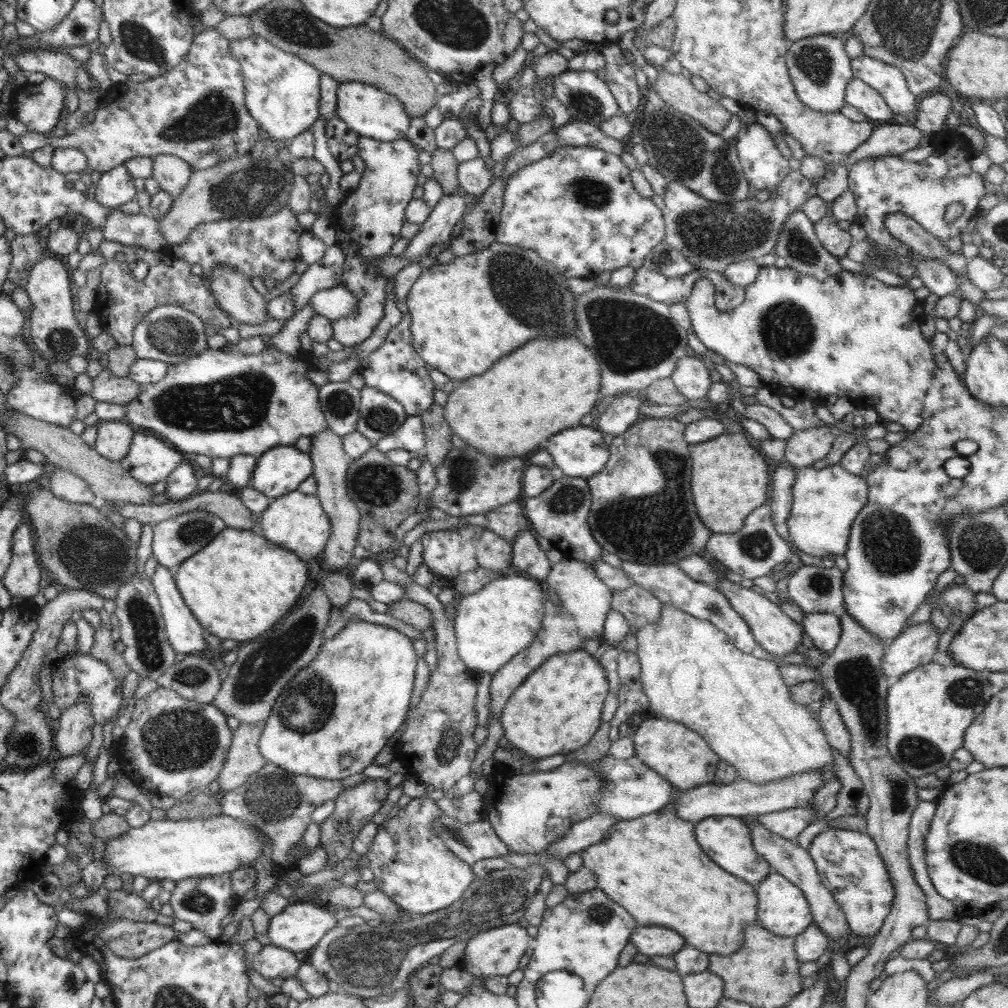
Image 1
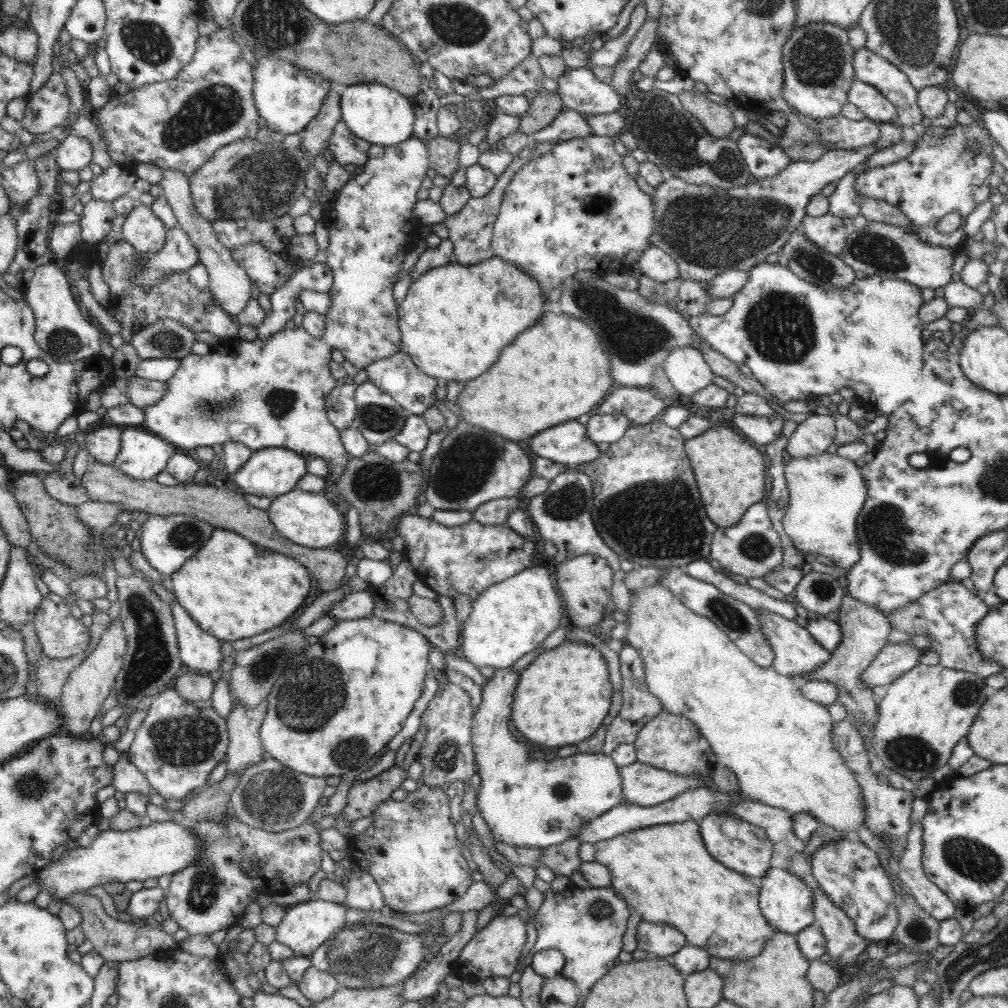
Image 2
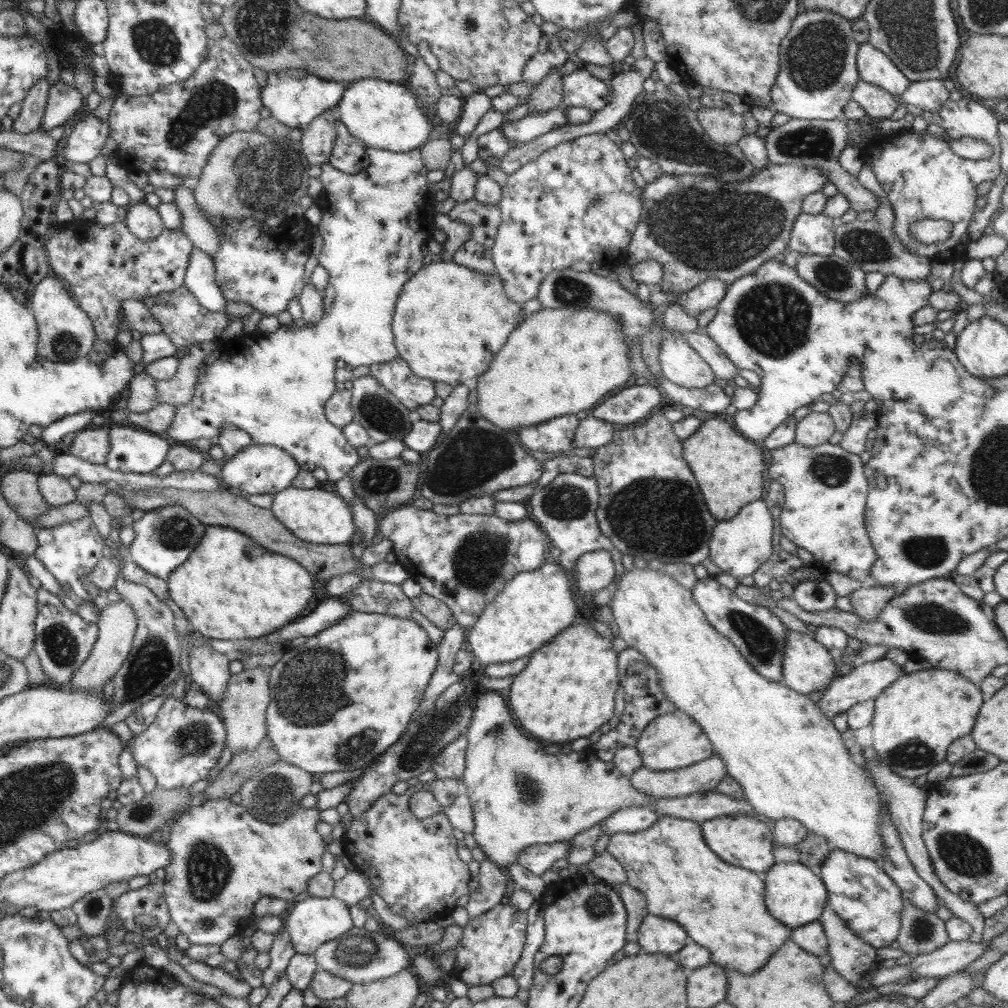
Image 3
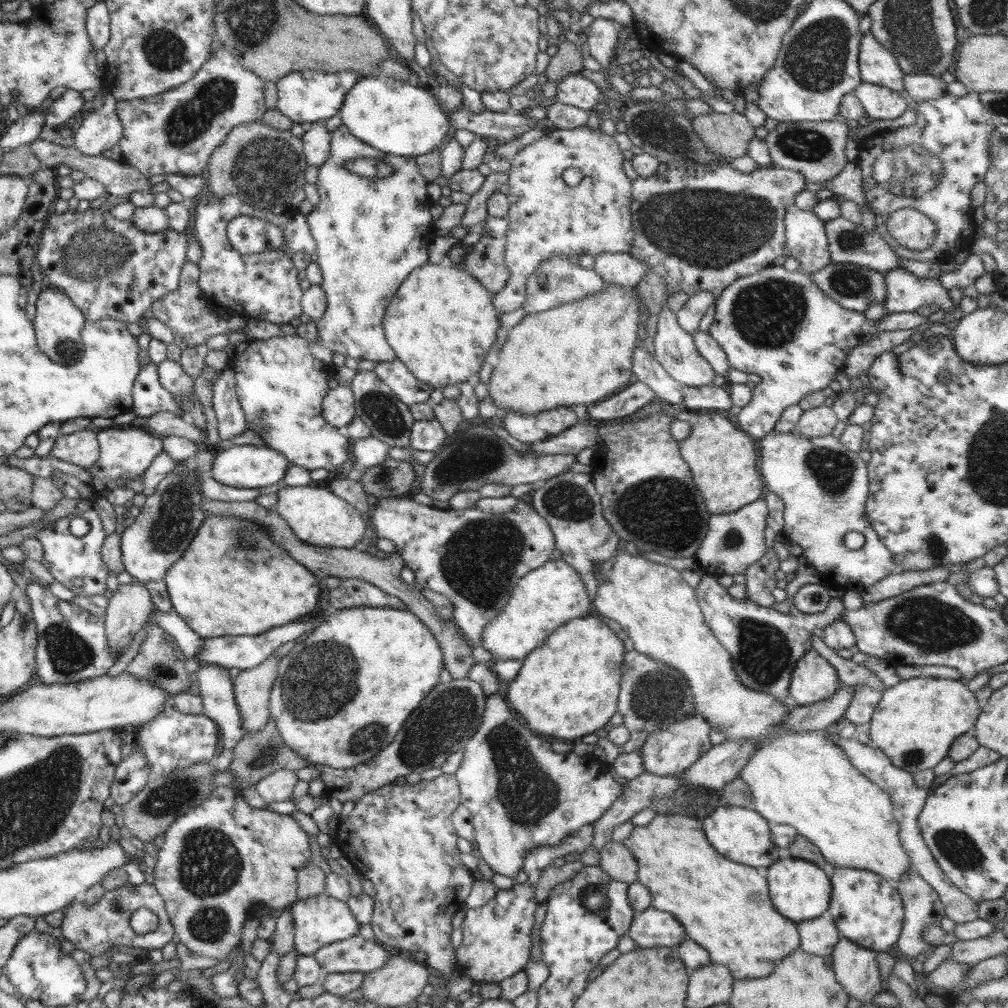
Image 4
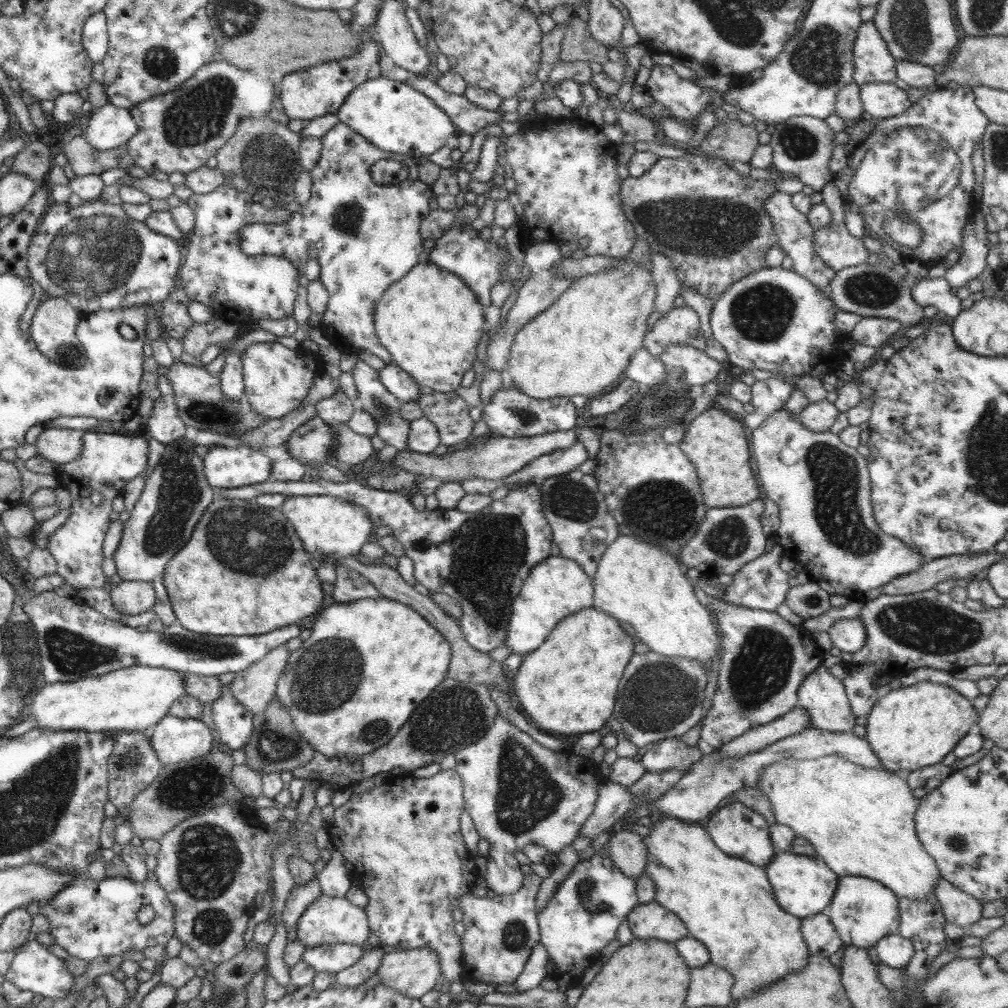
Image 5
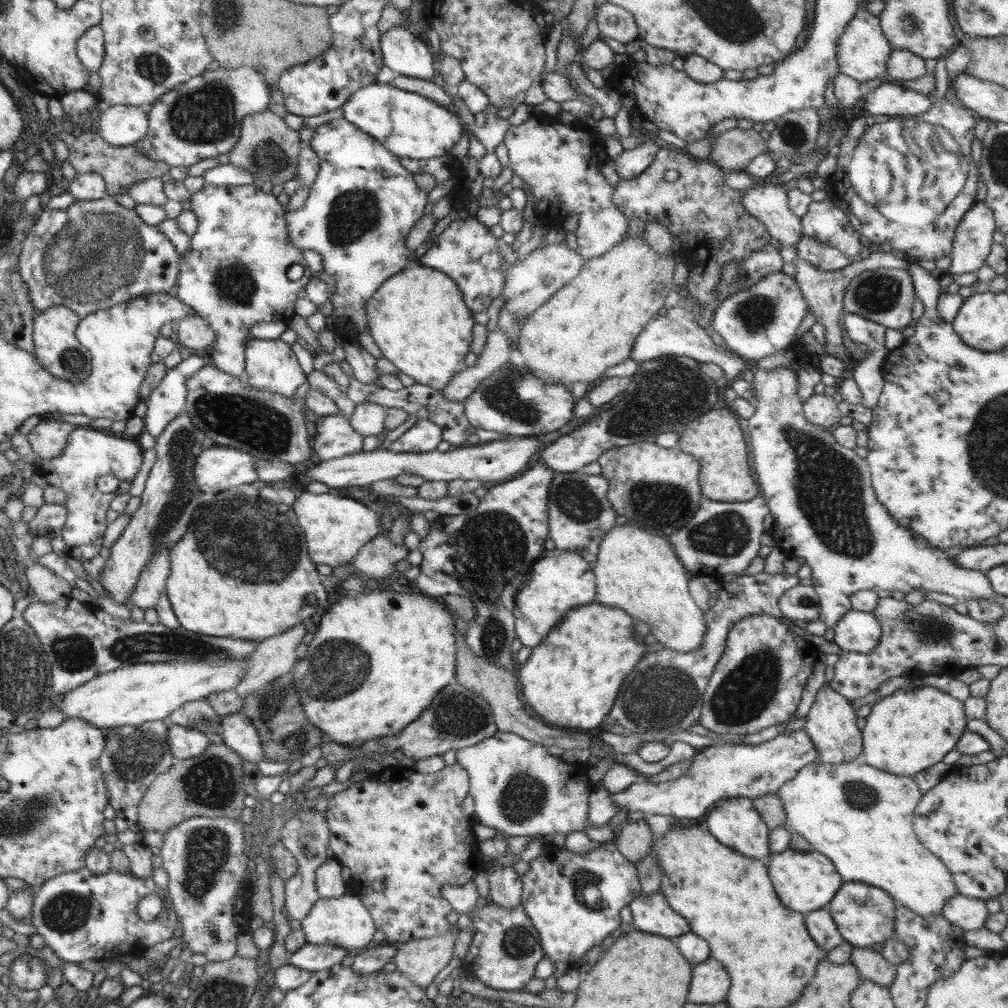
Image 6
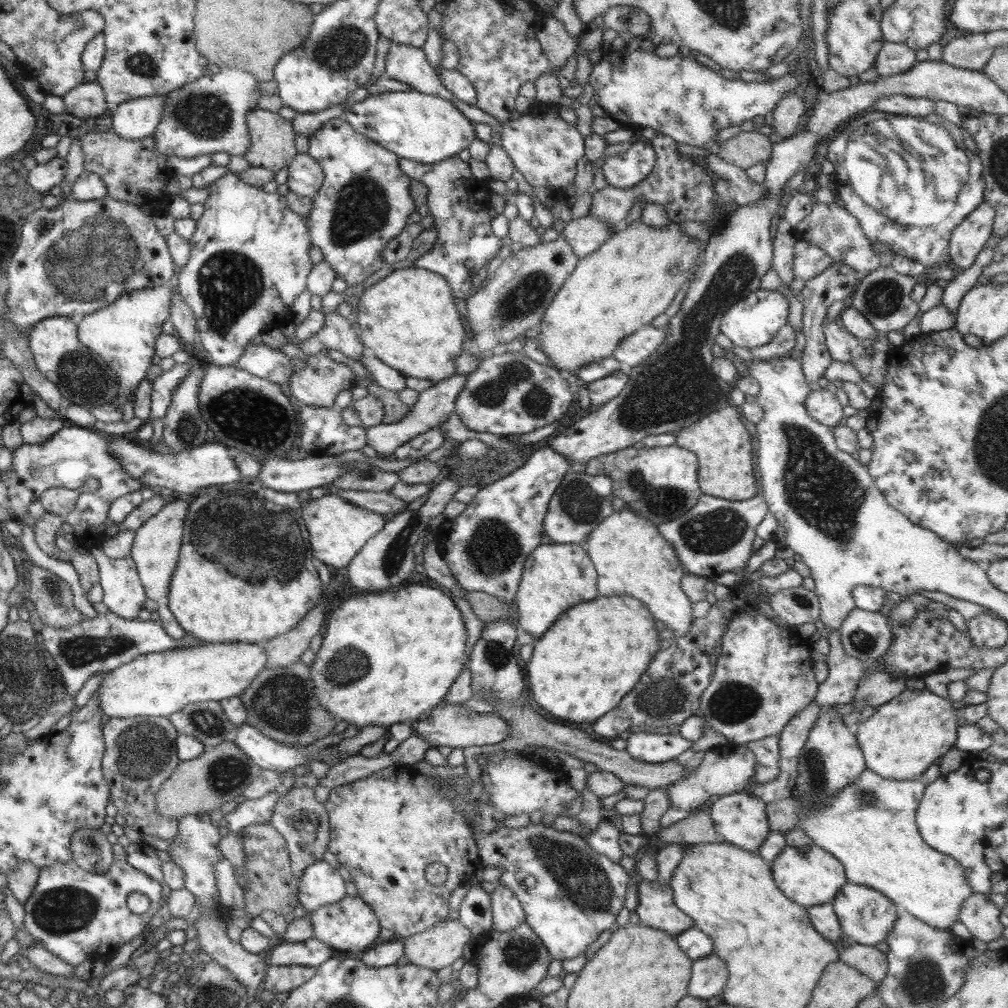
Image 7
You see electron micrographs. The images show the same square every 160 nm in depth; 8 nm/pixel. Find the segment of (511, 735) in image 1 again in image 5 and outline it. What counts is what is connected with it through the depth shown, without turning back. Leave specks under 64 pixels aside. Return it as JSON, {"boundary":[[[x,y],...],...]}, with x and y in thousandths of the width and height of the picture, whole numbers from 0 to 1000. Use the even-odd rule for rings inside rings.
{"boundary":[[[579,603],[561,611],[546,626],[542,635],[526,649],[520,650],[514,667],[510,669],[508,683],[511,698],[522,706],[536,722],[554,726],[554,731],[570,733],[577,727],[595,724],[607,714],[611,696],[611,681],[629,649],[629,632],[625,631],[606,609],[593,603]]]}

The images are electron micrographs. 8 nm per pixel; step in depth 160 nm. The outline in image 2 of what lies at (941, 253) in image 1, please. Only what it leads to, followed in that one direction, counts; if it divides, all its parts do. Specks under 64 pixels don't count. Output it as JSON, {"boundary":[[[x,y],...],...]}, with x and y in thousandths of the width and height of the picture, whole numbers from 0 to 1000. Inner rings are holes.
{"boundary":[[[855,193],[853,201],[853,212],[861,219],[877,219],[879,222],[886,222],[890,225],[896,226],[898,229],[903,229],[908,232],[906,228],[905,219],[886,202],[876,198],[869,198],[865,195]]]}

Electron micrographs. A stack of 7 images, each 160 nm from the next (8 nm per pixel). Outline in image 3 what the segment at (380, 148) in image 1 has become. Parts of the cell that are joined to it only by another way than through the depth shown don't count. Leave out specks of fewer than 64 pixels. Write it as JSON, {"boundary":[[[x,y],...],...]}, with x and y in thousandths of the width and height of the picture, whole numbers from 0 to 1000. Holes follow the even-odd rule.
{"boundary":[[[368,145],[361,146],[363,153],[367,158],[367,165],[361,168],[357,172],[345,173],[337,171],[328,166],[320,166],[319,172],[316,176],[318,179],[320,188],[323,189],[323,202],[325,204],[319,204],[319,217],[314,224],[317,234],[319,234],[319,240],[321,240],[319,246],[317,246],[317,253],[315,258],[316,264],[319,264],[326,272],[325,284],[319,289],[322,302],[321,312],[319,315],[313,319],[311,322],[305,322],[303,325],[296,325],[292,321],[278,322],[278,324],[270,330],[266,330],[261,333],[257,330],[238,332],[236,335],[229,335],[228,337],[218,339],[218,354],[210,362],[202,362],[203,357],[198,360],[196,379],[193,383],[193,390],[190,394],[188,401],[177,401],[175,404],[175,411],[173,412],[172,419],[169,420],[166,430],[175,437],[184,440],[188,437],[194,437],[197,435],[210,435],[215,434],[217,429],[221,426],[222,422],[226,420],[239,425],[240,428],[246,430],[252,439],[270,441],[286,448],[288,452],[292,453],[299,466],[312,467],[312,465],[319,464],[325,469],[325,477],[330,479],[335,478],[343,472],[349,469],[349,466],[358,457],[355,453],[355,447],[341,433],[338,425],[331,423],[322,414],[322,401],[323,398],[331,391],[333,387],[333,377],[331,375],[331,363],[330,359],[335,357],[341,357],[341,359],[348,361],[351,364],[357,362],[367,363],[368,361],[384,360],[386,357],[391,357],[396,351],[392,344],[390,327],[388,324],[390,318],[390,312],[392,311],[392,300],[396,295],[397,289],[400,287],[401,281],[420,264],[420,252],[419,244],[425,241],[430,236],[430,229],[432,225],[429,223],[430,211],[429,203],[426,201],[426,180],[423,178],[425,173],[424,165],[419,159],[418,151],[414,147],[413,149],[407,149],[405,151],[387,151],[385,149],[377,149]]]}

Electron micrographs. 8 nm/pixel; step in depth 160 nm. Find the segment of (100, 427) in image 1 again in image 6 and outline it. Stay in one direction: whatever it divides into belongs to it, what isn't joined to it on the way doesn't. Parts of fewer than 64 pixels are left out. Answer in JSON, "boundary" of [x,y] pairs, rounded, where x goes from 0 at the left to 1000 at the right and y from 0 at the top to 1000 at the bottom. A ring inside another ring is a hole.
{"boundary":[[[44,415],[36,425],[27,431],[32,446],[42,455],[58,452],[67,438],[69,430],[76,424],[63,418],[50,418]]]}

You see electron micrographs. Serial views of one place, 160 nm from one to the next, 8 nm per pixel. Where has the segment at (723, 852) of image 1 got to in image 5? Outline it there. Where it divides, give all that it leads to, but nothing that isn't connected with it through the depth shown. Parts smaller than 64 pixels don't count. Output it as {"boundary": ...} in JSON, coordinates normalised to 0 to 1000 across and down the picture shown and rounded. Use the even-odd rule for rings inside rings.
{"boundary":[[[728,794],[726,797],[716,800],[709,809],[706,809],[699,822],[716,845],[758,861],[765,855],[770,844],[761,822],[763,818],[763,814],[756,809]]]}

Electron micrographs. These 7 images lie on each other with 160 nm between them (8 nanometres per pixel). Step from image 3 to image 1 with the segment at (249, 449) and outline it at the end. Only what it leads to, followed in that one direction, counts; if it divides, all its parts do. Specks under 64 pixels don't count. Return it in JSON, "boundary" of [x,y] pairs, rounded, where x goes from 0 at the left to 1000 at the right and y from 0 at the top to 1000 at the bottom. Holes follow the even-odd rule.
{"boundary":[[[292,441],[272,443],[255,453],[254,466],[246,483],[260,488],[268,496],[296,485],[311,470],[307,449]]]}

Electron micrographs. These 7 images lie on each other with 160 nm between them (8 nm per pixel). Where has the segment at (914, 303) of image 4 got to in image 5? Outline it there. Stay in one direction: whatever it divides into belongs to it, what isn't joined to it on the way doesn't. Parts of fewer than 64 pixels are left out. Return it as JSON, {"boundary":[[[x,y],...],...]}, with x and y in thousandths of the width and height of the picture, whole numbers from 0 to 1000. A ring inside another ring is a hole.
{"boundary":[[[937,276],[915,277],[905,283],[904,293],[915,305],[927,304],[942,315],[948,315],[954,306],[953,298],[942,289],[943,282]]]}

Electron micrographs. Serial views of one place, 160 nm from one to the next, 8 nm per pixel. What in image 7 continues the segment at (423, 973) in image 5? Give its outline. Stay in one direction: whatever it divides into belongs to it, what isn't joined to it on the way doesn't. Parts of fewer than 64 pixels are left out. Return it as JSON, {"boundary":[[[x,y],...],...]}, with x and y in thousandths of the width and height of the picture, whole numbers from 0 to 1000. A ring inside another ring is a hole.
{"boundary":[[[442,910],[429,921],[396,934],[401,938],[401,947],[407,955],[434,964],[457,950],[468,932],[467,923],[456,912]]]}

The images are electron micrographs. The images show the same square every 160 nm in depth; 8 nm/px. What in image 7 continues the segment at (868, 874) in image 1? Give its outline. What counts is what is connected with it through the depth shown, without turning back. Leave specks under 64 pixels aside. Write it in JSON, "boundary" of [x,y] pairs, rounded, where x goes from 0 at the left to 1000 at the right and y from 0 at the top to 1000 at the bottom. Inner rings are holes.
{"boundary":[[[839,875],[827,891],[825,899],[832,911],[835,925],[842,929],[844,935],[864,939],[879,933],[890,912],[890,900],[880,889],[852,877]]]}

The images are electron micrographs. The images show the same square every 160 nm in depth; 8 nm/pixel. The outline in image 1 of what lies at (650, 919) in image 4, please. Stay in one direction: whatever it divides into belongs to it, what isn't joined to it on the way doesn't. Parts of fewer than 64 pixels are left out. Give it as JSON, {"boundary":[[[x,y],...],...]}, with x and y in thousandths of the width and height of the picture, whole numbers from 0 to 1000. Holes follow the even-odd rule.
{"boundary":[[[631,918],[624,933],[633,944],[643,949],[669,948],[681,938],[675,927],[655,919]]]}

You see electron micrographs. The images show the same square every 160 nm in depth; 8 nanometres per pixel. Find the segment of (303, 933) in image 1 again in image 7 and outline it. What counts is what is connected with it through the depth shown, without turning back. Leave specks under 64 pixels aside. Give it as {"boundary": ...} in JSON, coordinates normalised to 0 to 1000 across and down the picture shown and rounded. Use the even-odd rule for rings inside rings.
{"boundary":[[[343,888],[339,893],[331,897],[324,897],[314,901],[308,906],[306,911],[309,913],[312,922],[312,931],[317,936],[327,938],[331,943],[364,943],[365,938],[375,931],[378,919],[371,904],[357,890]]]}

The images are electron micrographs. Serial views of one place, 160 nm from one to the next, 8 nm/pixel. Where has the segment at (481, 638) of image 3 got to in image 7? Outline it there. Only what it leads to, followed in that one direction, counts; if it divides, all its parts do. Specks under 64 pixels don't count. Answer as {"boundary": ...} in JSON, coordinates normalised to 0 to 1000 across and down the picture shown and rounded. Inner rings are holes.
{"boundary":[[[538,540],[521,556],[510,601],[515,608],[515,624],[533,635],[563,603],[594,590],[592,565],[583,549],[573,540]]]}

